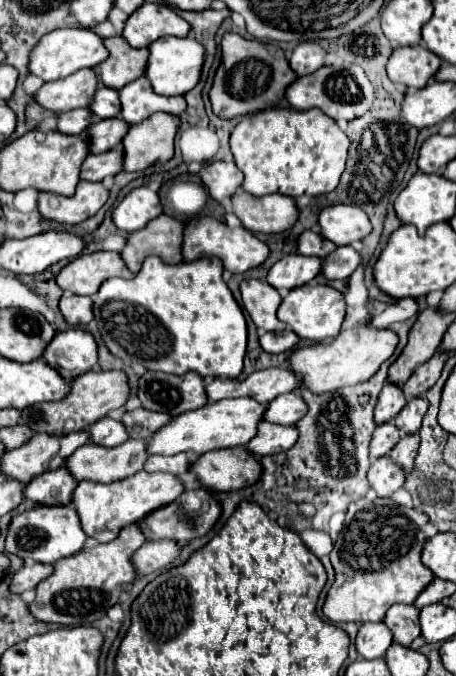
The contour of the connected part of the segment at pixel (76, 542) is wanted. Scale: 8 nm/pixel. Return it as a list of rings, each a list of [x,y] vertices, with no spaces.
[[[72,504],[68,506],[34,506],[22,514],[16,514],[8,526],[6,552],[22,560],[54,564],[60,558],[72,556],[82,550],[86,534],[82,532],[78,514]]]

